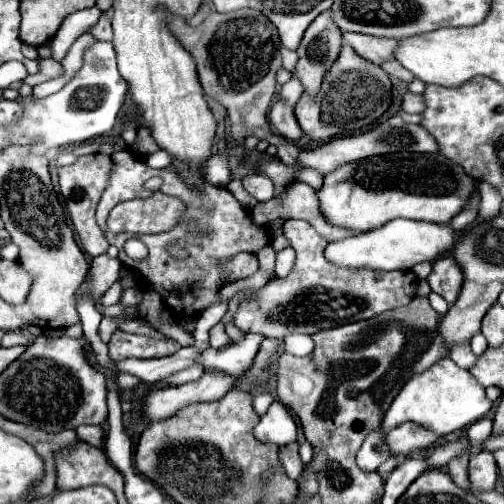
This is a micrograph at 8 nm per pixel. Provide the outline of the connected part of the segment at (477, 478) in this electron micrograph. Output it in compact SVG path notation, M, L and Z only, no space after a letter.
M480 452L476 456L470 456L468 482L472 494L494 490L496 480L498 480L498 468L492 458L492 452Z

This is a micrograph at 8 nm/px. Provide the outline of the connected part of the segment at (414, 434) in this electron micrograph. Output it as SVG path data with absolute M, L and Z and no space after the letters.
M404 422L396 426L394 430L384 434L384 442L392 456L410 456L422 448L428 448L436 442L434 434L428 434L428 430L416 426L414 422Z

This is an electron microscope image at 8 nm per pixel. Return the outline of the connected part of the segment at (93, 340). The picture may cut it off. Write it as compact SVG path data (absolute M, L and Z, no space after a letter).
M86 296L84 302L78 306L78 314L80 314L80 320L82 320L82 330L84 330L84 336L88 338L92 350L96 350L100 362L106 360L108 356L108 348L104 342L100 342L100 336L98 336L98 324L102 320L102 314L94 308L94 302Z

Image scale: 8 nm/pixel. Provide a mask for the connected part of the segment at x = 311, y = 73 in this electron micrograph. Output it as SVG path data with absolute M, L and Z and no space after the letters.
M328 12L320 14L304 32L302 42L298 46L298 62L292 72L308 96L316 96L326 74L330 72L332 64L336 62L336 56L340 54L342 42L340 42L340 30L332 26L332 20L328 18Z

